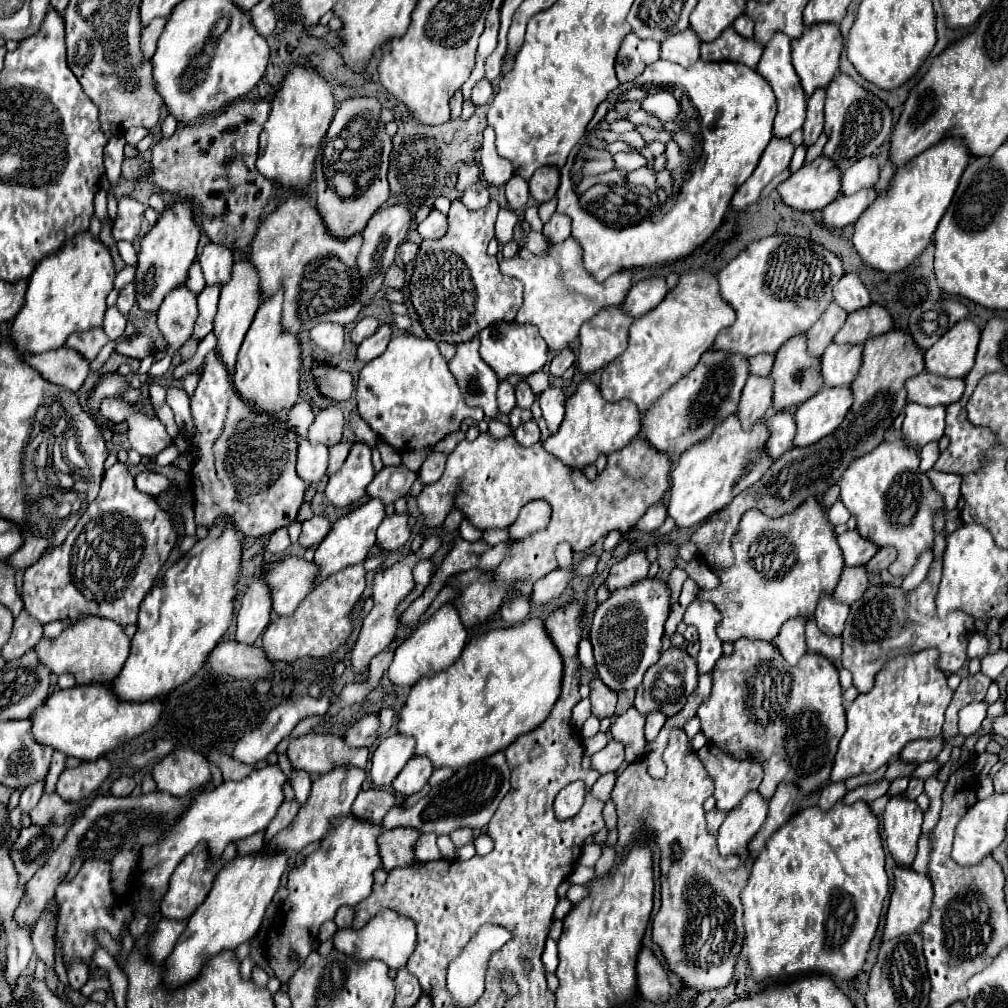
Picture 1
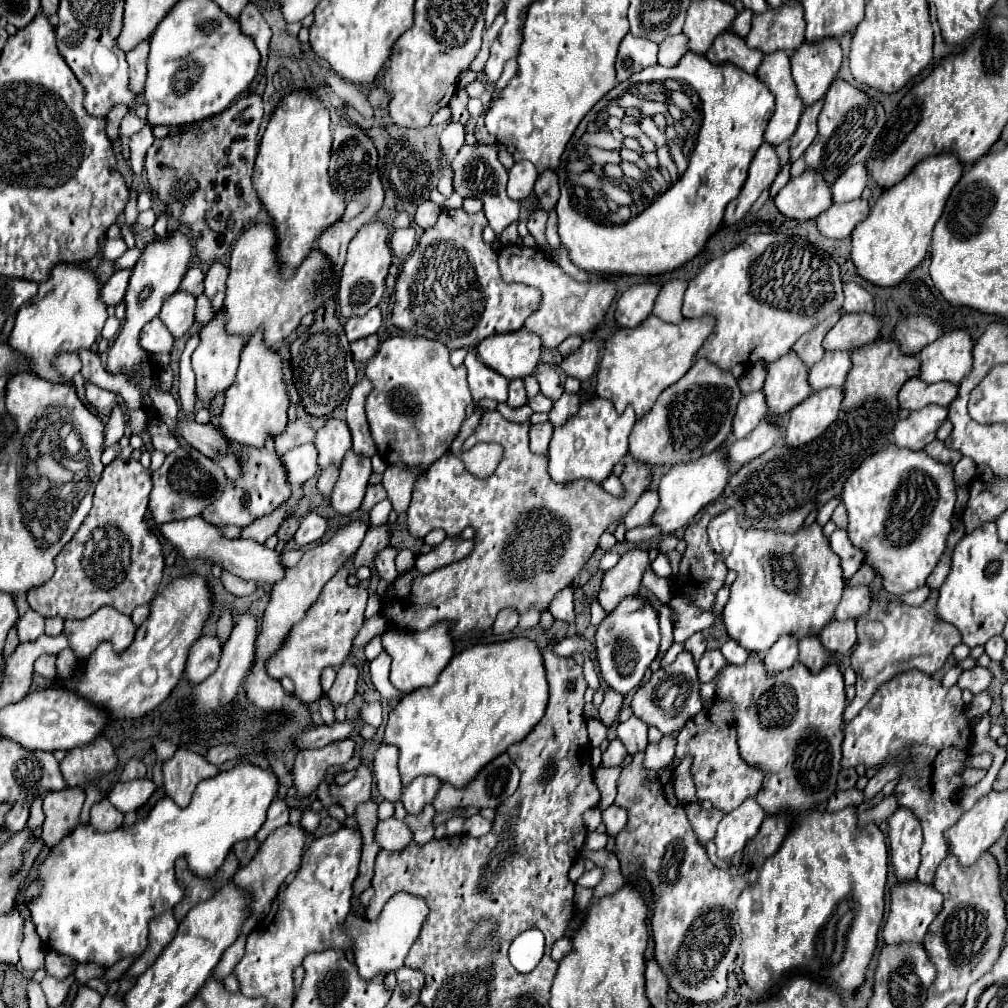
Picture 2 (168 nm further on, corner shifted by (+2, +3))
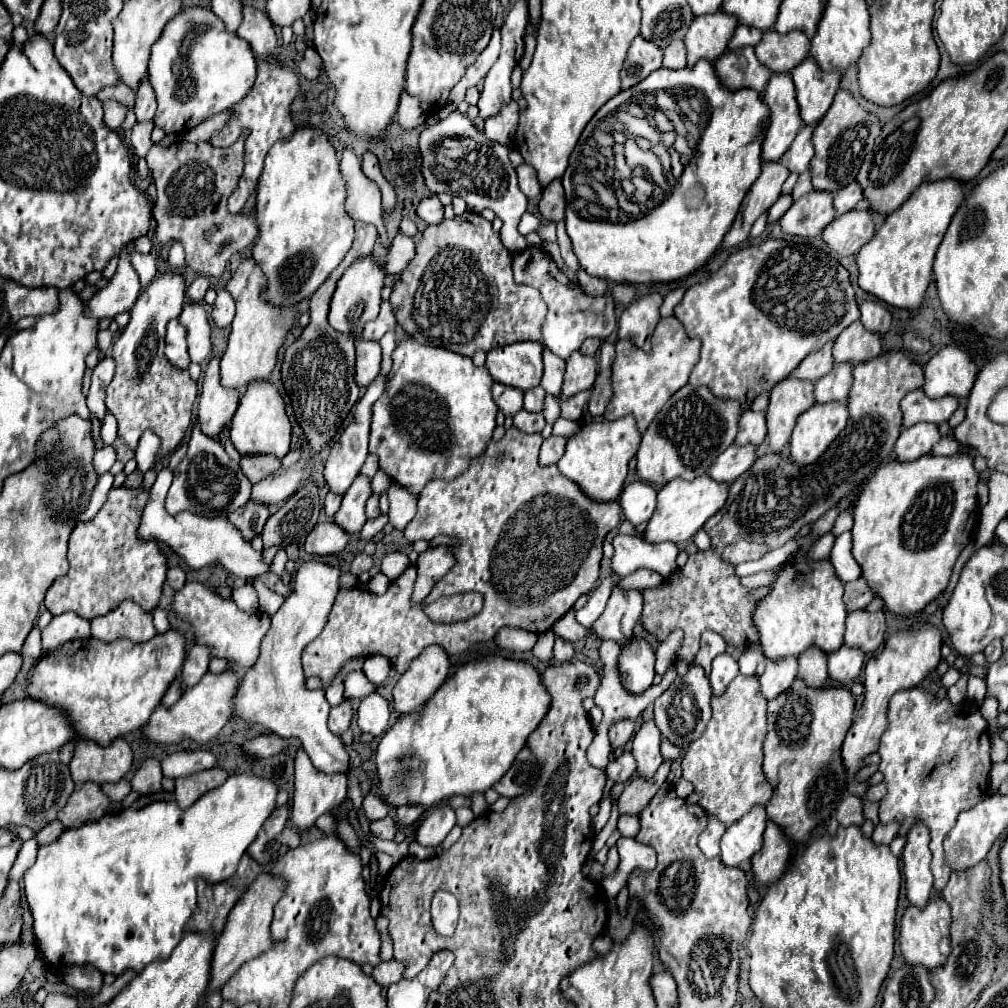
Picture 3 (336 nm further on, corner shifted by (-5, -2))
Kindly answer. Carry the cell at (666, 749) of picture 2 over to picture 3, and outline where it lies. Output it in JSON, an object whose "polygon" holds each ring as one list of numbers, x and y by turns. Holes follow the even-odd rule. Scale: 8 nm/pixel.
{"polygon":[[664,759,660,763,658,771,654,773,654,777,650,777,650,779,638,777,628,783,624,793,618,799,620,815,638,815,648,805,648,801,656,795,660,785,666,781,666,777,670,773,670,765,672,765,672,761]]}

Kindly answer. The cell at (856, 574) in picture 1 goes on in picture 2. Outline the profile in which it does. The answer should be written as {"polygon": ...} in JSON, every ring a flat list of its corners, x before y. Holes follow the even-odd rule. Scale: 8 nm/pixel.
{"polygon":[[845,586,843,598,835,612,835,618,857,622,861,616,865,616,869,612,869,604,871,604,871,594,865,586,855,586,855,588]]}

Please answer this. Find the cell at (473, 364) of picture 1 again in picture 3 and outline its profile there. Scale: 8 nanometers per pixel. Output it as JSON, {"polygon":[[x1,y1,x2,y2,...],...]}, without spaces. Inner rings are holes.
{"polygon":[[494,383,492,385,492,395,494,395,494,401,504,415,514,415,516,411,522,409,524,391,520,391,520,389,512,389,508,385]]}

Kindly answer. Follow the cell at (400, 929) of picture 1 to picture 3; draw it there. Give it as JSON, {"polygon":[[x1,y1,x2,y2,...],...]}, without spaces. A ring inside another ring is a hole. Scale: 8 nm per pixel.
{"polygon":[[390,959,390,961,382,961,380,965,376,965,372,971,372,977,376,979,378,985,388,987,388,985,400,981,404,977,404,971,406,971,406,963,398,961,398,959]]}

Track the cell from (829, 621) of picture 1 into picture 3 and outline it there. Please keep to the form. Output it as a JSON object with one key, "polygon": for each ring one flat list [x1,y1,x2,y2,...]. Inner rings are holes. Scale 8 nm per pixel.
{"polygon":[[842,645,828,653,828,675,840,683,852,683,864,667,864,651,860,647]]}

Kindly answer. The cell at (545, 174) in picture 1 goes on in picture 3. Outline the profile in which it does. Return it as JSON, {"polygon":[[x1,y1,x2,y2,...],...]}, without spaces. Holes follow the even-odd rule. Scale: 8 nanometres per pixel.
{"polygon":[[556,179,556,181,552,181,544,189,538,209,540,209,540,215,546,221,558,223,558,221,564,219,564,205,566,205,566,201,564,201,564,189,562,189,562,183]]}

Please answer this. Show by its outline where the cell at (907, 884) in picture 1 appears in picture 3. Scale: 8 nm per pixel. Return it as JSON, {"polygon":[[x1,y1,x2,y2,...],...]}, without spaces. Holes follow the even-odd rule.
{"polygon":[[932,897,922,909,910,905,900,919,898,941,906,963,920,963,926,969,942,965,950,955,950,905,942,897]]}

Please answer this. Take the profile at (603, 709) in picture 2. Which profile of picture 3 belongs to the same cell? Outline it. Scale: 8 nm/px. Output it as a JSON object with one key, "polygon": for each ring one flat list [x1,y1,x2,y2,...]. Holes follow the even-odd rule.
{"polygon":[[620,719,610,727,610,743,612,747,624,747,628,739,634,733,634,721,632,719]]}

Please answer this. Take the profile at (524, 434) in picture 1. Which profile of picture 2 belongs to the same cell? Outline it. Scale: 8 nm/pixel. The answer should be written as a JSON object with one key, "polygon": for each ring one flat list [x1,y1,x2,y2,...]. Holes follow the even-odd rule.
{"polygon":[[549,422,545,424,535,424,531,428,531,450,535,454,547,454,547,448,549,448,549,442,551,442,551,434,553,434,553,426]]}

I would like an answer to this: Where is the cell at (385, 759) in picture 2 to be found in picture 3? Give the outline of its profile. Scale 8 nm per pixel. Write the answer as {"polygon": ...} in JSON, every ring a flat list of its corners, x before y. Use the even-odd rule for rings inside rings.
{"polygon":[[408,803,408,805,398,807,396,817,398,817,398,823,400,823,400,825,412,825,416,819,420,819,420,815,422,815,424,811,426,811,426,809,424,809,422,805,412,805,412,803]]}

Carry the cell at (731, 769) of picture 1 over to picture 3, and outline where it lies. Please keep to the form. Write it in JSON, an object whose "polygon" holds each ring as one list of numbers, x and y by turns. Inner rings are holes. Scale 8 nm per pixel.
{"polygon":[[738,675,722,695,712,695,712,719,704,733,692,741,682,759,682,777,694,785,694,791,702,795,700,805,712,811,724,825,732,825,742,819,754,805,766,805,772,797,772,785,762,771,762,741,766,731,766,699,760,695,756,677]]}

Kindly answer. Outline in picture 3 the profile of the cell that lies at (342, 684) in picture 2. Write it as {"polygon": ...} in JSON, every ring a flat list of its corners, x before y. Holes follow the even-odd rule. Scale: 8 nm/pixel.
{"polygon":[[344,699,338,707,332,707,328,727,332,733,342,735,350,727,350,721,352,721,352,701]]}

